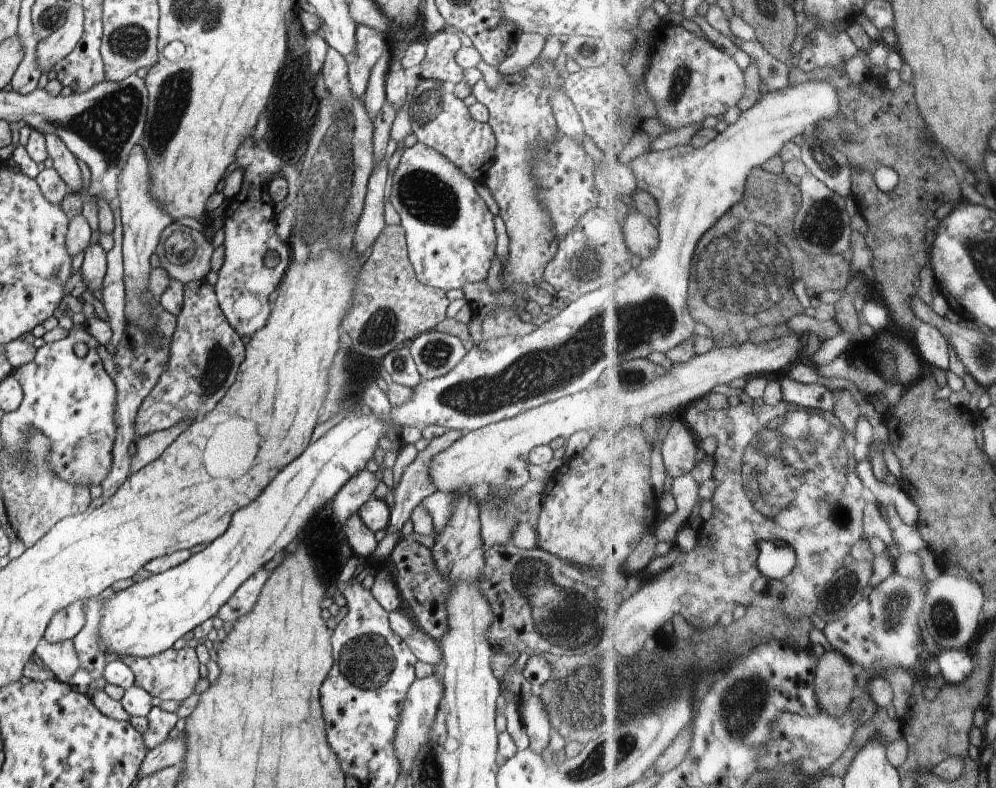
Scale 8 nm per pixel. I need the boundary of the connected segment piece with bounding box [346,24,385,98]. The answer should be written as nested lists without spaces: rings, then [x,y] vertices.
[[[357,24],[355,33],[356,50],[354,50],[352,56],[348,56],[346,59],[350,90],[352,90],[354,96],[360,98],[366,90],[374,64],[382,56],[385,40],[377,30],[363,24]]]

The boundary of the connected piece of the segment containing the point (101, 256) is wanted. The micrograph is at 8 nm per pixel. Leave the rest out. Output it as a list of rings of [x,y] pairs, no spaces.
[[[90,244],[84,250],[84,260],[81,265],[82,281],[88,286],[88,290],[101,302],[103,302],[103,282],[107,273],[107,250],[100,245]]]

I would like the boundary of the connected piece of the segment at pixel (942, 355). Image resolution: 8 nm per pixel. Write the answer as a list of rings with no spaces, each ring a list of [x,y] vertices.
[[[923,322],[916,333],[914,343],[927,364],[950,370],[949,368],[952,366],[950,352],[952,352],[954,344],[940,326]]]

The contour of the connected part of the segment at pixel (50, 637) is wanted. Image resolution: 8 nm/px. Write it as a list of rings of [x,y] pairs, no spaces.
[[[87,599],[72,602],[70,606],[56,612],[48,623],[44,639],[52,644],[73,640],[84,626],[86,620],[84,604],[86,601]]]

